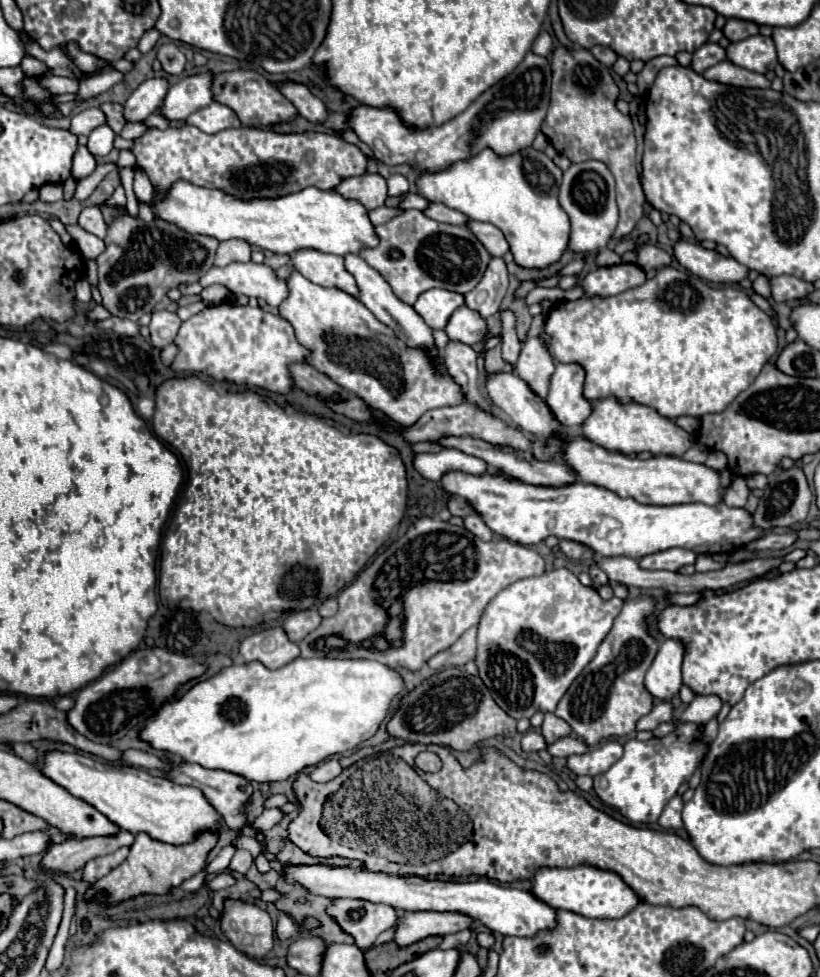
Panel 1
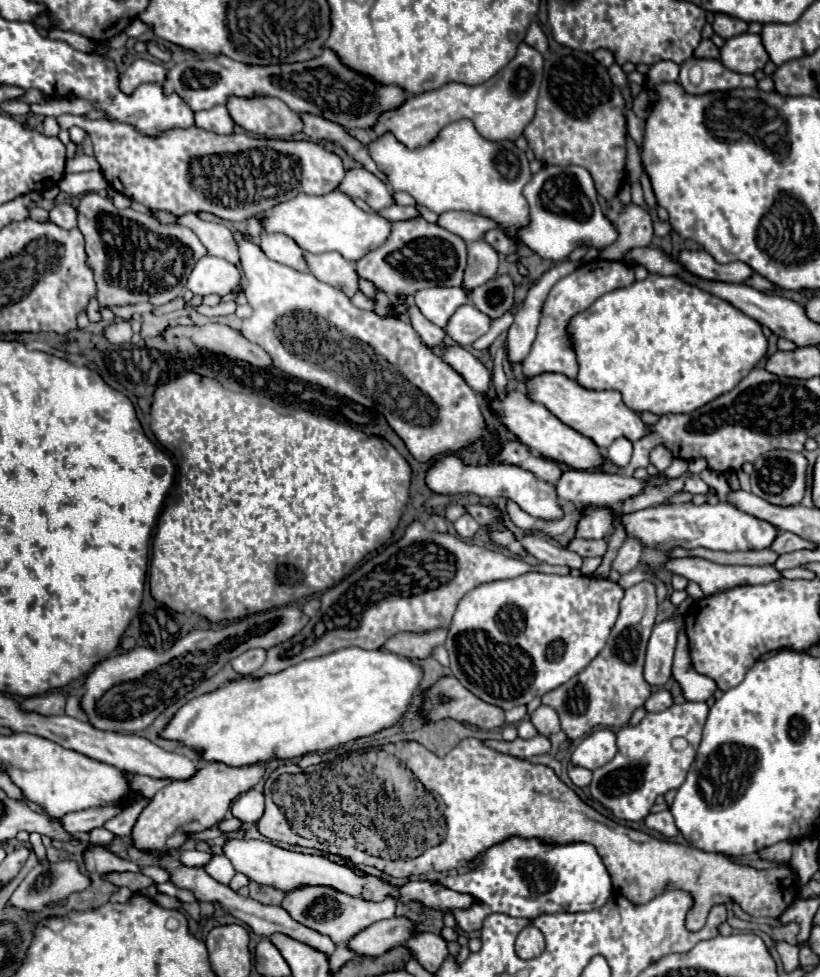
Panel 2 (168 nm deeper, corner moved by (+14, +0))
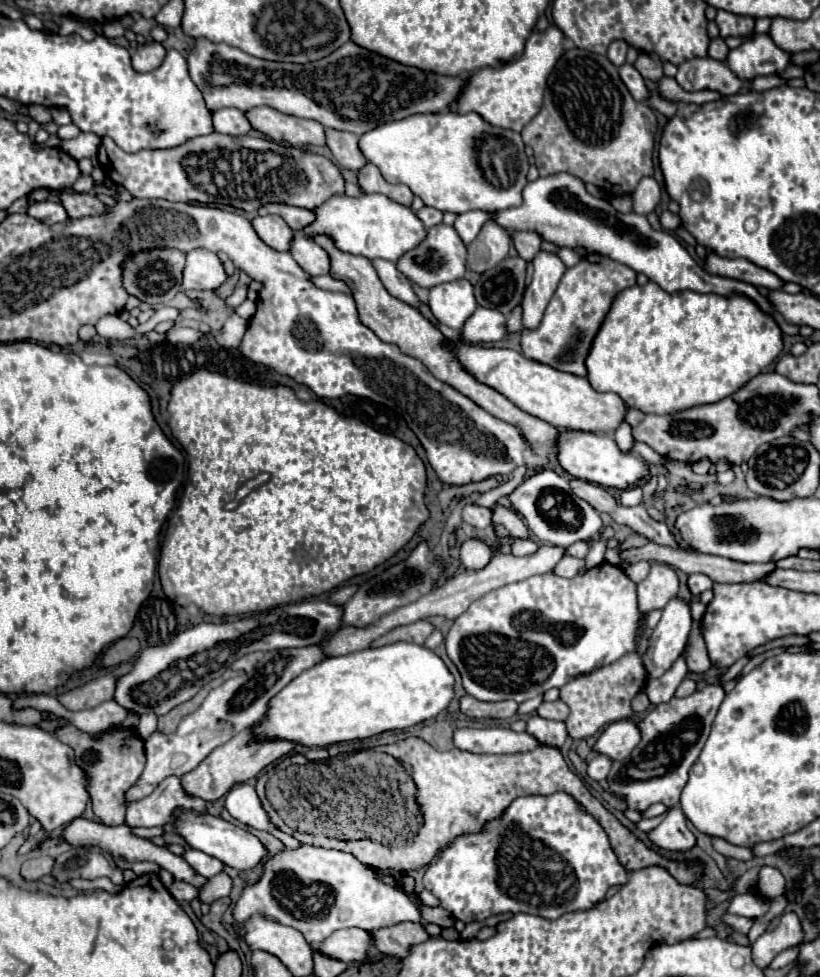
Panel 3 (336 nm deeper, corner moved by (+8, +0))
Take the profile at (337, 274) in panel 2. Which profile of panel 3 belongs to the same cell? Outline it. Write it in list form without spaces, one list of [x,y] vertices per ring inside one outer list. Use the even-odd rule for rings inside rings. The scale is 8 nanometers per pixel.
[[[294,234],[290,244],[290,254],[298,262],[298,266],[310,276],[320,276],[330,272],[330,260],[326,252],[312,240],[304,238],[302,234]]]

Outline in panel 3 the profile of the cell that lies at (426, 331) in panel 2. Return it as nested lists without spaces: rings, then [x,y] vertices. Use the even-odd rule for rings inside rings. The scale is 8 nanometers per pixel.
[[[374,258],[372,266],[376,268],[376,274],[380,278],[380,282],[384,284],[384,288],[398,300],[404,300],[410,306],[418,306],[418,296],[412,290],[410,280],[396,268],[396,262],[390,260],[382,260],[382,258]]]

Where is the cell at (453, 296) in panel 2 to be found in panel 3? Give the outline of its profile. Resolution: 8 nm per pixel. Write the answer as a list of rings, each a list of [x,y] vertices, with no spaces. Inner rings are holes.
[[[464,278],[430,288],[428,306],[432,314],[438,318],[438,322],[454,330],[462,330],[464,322],[478,308],[472,284]]]

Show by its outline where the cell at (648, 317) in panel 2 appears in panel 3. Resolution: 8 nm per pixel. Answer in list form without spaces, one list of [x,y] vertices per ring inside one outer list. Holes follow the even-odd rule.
[[[648,282],[646,286],[634,286],[634,288],[626,288],[626,292],[620,292],[598,332],[598,336],[594,338],[594,348],[590,350],[590,356],[586,360],[588,366],[588,380],[592,384],[594,390],[598,392],[614,392],[618,394],[626,406],[638,408],[644,414],[672,414],[672,412],[680,412],[692,406],[700,406],[700,404],[712,404],[718,402],[730,394],[734,394],[736,390],[740,390],[748,380],[752,380],[754,376],[758,376],[768,364],[772,364],[778,354],[782,352],[782,330],[778,328],[776,320],[772,314],[762,312],[760,306],[744,296],[744,294],[730,294],[730,296],[720,296],[720,294],[700,294],[700,292],[692,292],[692,290],[684,290],[684,292],[674,292],[668,294],[664,292],[658,284]]]

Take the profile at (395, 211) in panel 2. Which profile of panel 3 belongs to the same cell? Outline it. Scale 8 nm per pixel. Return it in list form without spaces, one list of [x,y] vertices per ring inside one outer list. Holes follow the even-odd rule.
[[[424,206],[420,212],[418,212],[418,218],[428,226],[428,228],[432,228],[432,226],[436,226],[436,224],[442,224],[442,212],[440,210],[436,210],[436,208],[428,208],[428,206]]]

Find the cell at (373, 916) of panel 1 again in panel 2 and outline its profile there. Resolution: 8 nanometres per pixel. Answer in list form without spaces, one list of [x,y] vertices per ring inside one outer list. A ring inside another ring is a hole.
[[[298,888],[296,892],[286,892],[282,908],[286,908],[290,916],[300,924],[320,934],[326,934],[338,946],[338,944],[348,944],[358,932],[362,932],[370,924],[392,918],[396,910],[396,900],[388,898],[382,902],[364,902],[344,892],[336,892],[334,888]]]

